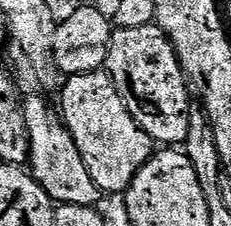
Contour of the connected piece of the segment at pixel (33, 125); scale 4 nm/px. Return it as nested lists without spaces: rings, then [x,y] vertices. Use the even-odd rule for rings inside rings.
[[[31,96],[22,101],[23,120],[27,124],[27,133],[31,143],[31,159],[29,171],[35,181],[42,186],[56,205],[77,204],[79,206],[95,206],[100,202],[101,193],[93,178],[89,178],[89,170],[81,158],[81,150],[73,142],[63,117],[47,105],[43,96]]]

